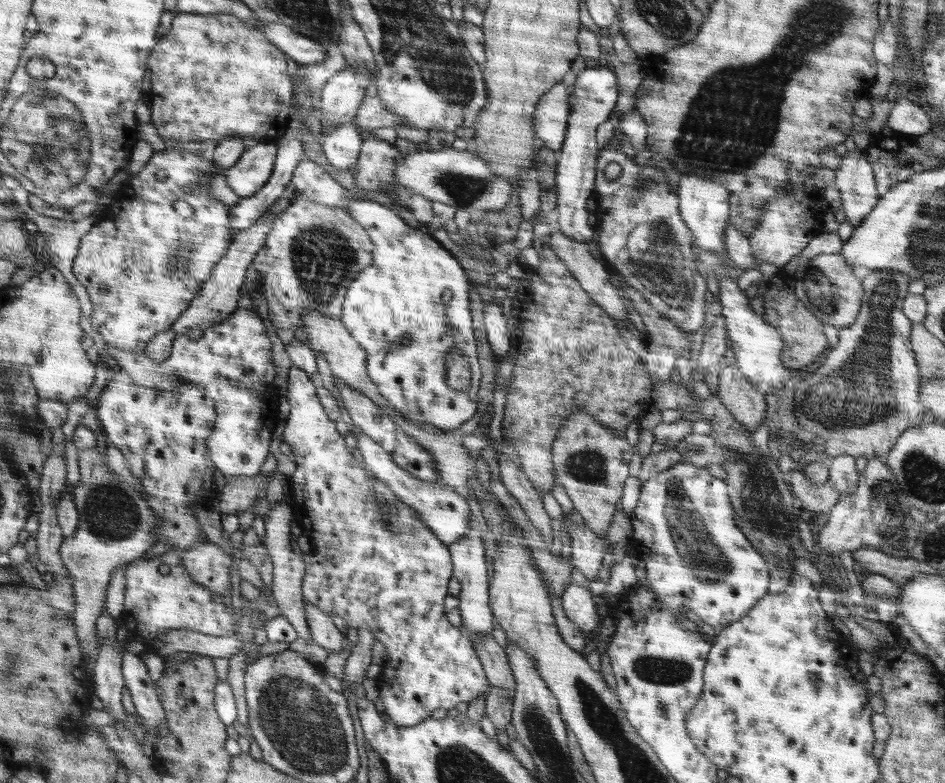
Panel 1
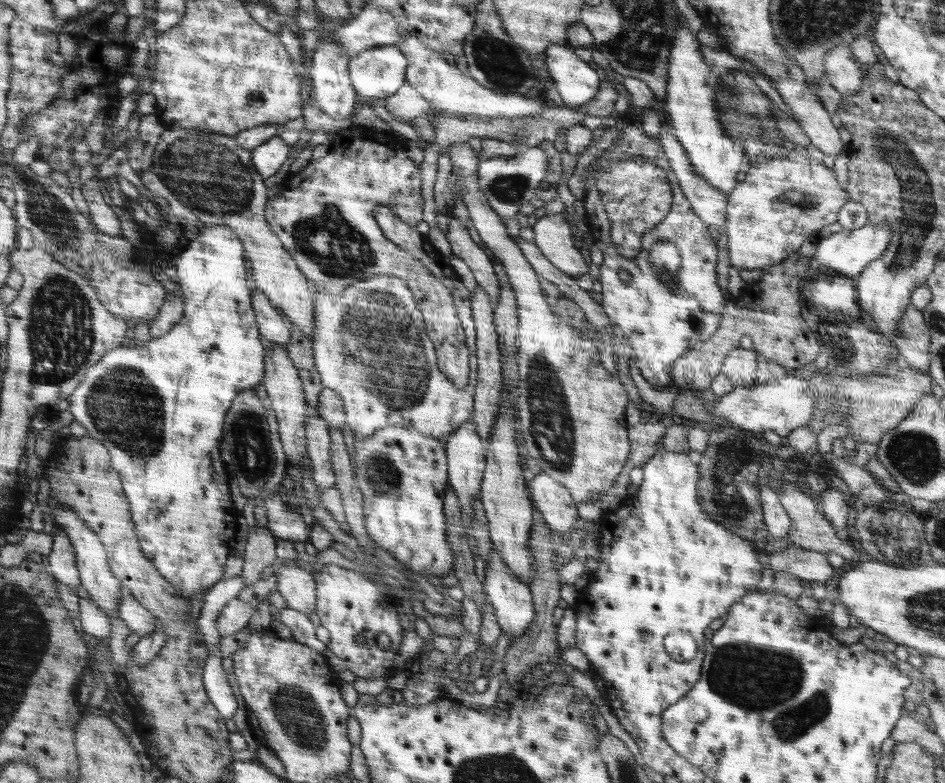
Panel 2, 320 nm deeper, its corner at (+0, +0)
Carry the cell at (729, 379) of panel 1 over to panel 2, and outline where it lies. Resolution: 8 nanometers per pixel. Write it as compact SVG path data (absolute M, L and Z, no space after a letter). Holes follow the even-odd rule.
M741 346L727 354L719 372L726 375L734 387L754 386L757 360L758 354L754 350Z

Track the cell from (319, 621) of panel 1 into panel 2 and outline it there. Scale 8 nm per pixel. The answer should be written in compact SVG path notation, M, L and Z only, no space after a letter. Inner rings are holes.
M294 561L278 562L275 569L276 591L285 599L287 607L310 618L316 612L314 580L310 572L296 566Z

